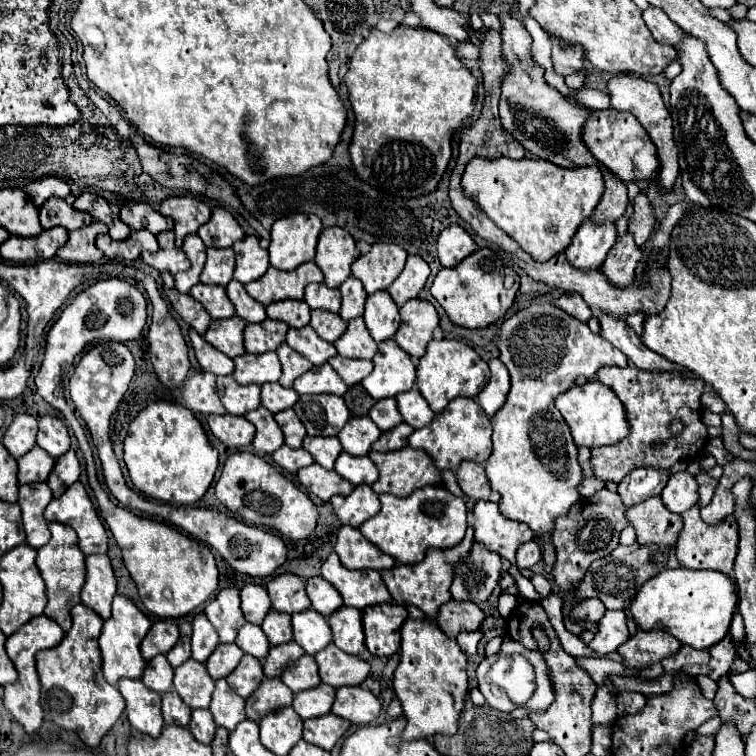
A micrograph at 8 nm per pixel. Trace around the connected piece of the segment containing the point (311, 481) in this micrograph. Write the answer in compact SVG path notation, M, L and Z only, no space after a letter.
M311 464L307 468L301 468L297 472L297 478L301 486L305 486L311 494L327 502L335 494L349 494L355 486L347 482L345 478L339 480L339 474L335 470L325 470L319 464Z

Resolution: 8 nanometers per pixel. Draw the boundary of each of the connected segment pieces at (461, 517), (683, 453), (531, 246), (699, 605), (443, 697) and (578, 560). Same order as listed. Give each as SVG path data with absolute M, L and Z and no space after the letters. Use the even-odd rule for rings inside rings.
M425 486L407 498L381 494L381 510L377 516L361 524L361 534L385 554L393 556L399 564L415 564L423 560L427 548L453 548L467 530L465 500L451 494L445 486Z
M599 368L595 378L601 384L609 386L617 394L617 398L621 398L631 424L631 434L621 442L591 450L595 476L619 482L625 474L639 466L669 470L675 462L695 458L703 450L707 442L707 426L701 420L699 398L705 388L705 382L701 378L689 378L675 372L645 372L639 368ZM675 420L683 422L683 430L679 434L673 434L669 428ZM657 440L661 440L663 446L659 450L653 450L651 444Z
M477 158L465 168L463 188L525 252L545 262L563 252L571 244L579 224L593 214L603 194L603 176L597 166L561 168L533 158Z
M677 568L677 570L665 570L657 576L653 576L653 580L647 580L641 586L641 592L637 592L637 596L631 600L629 612L635 618L637 626L641 626L645 630L661 628L661 630L667 630L669 634L673 634L681 644L687 644L695 650L707 650L713 644L717 644L719 640L723 640L723 636L729 632L729 624L737 610L737 604L739 604L737 584L731 576L725 576L723 572L717 572L717 570Z
M407 618L401 628L401 660L393 676L393 688L407 716L401 740L417 740L433 734L455 734L457 718L467 694L467 658L457 642L445 636L435 622Z
M607 488L599 490L593 498L581 498L565 516L559 516L555 520L555 528L551 532L551 540L557 550L557 562L555 562L555 582L561 590L577 590L587 568L593 560L607 556L615 550L619 544L619 534L627 526L625 518L625 506L619 500L617 492L611 492Z

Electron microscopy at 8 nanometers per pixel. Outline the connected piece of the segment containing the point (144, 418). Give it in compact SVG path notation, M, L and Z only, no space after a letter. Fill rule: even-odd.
M149 404L131 422L123 444L131 482L147 498L189 506L201 500L213 482L217 470L217 450L209 444L209 438L193 412L179 404Z

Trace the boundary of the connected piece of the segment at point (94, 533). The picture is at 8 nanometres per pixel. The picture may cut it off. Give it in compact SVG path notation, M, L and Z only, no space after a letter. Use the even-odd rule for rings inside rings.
M81 482L71 484L63 496L49 502L45 520L69 524L77 532L79 548L85 556L107 552L107 532Z

